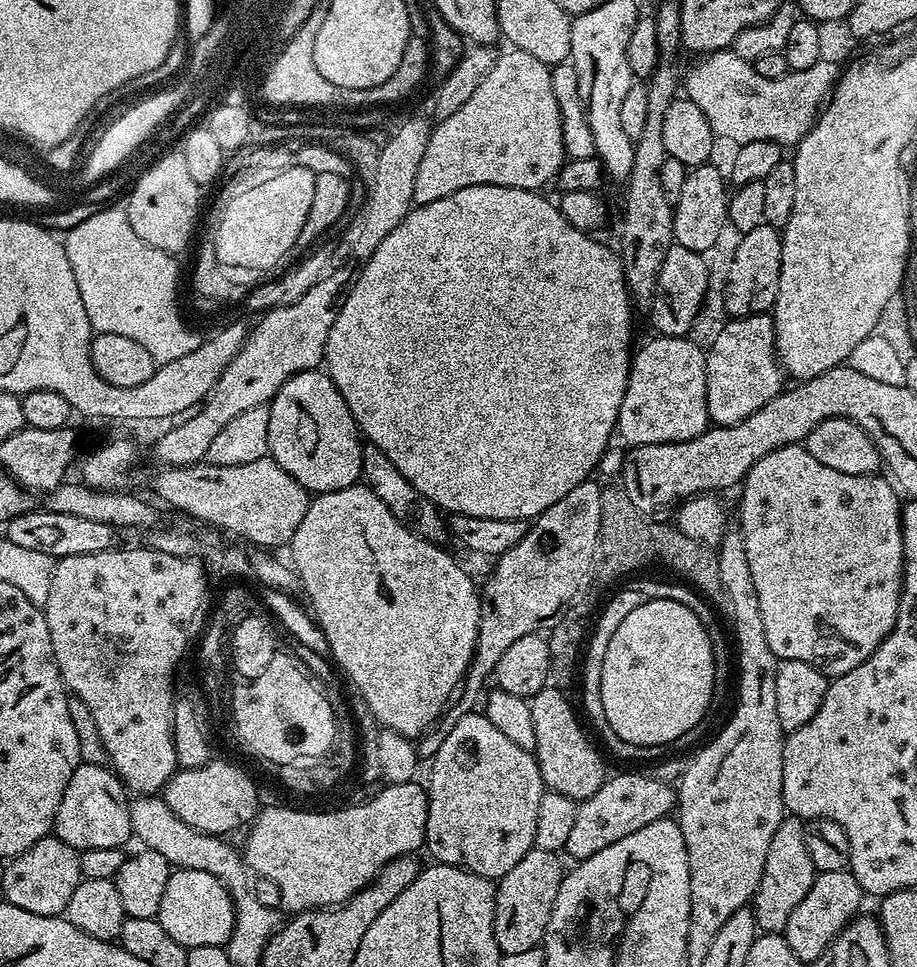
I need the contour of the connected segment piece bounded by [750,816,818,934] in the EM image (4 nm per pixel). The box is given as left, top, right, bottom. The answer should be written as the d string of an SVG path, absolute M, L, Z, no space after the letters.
M786 816L774 830L774 839L770 841L770 850L766 854L766 866L762 866L762 878L756 887L756 894L750 901L750 907L756 919L757 929L764 934L783 933L790 914L814 886L817 878L814 862L810 862L810 853L804 841L805 823L799 817Z

